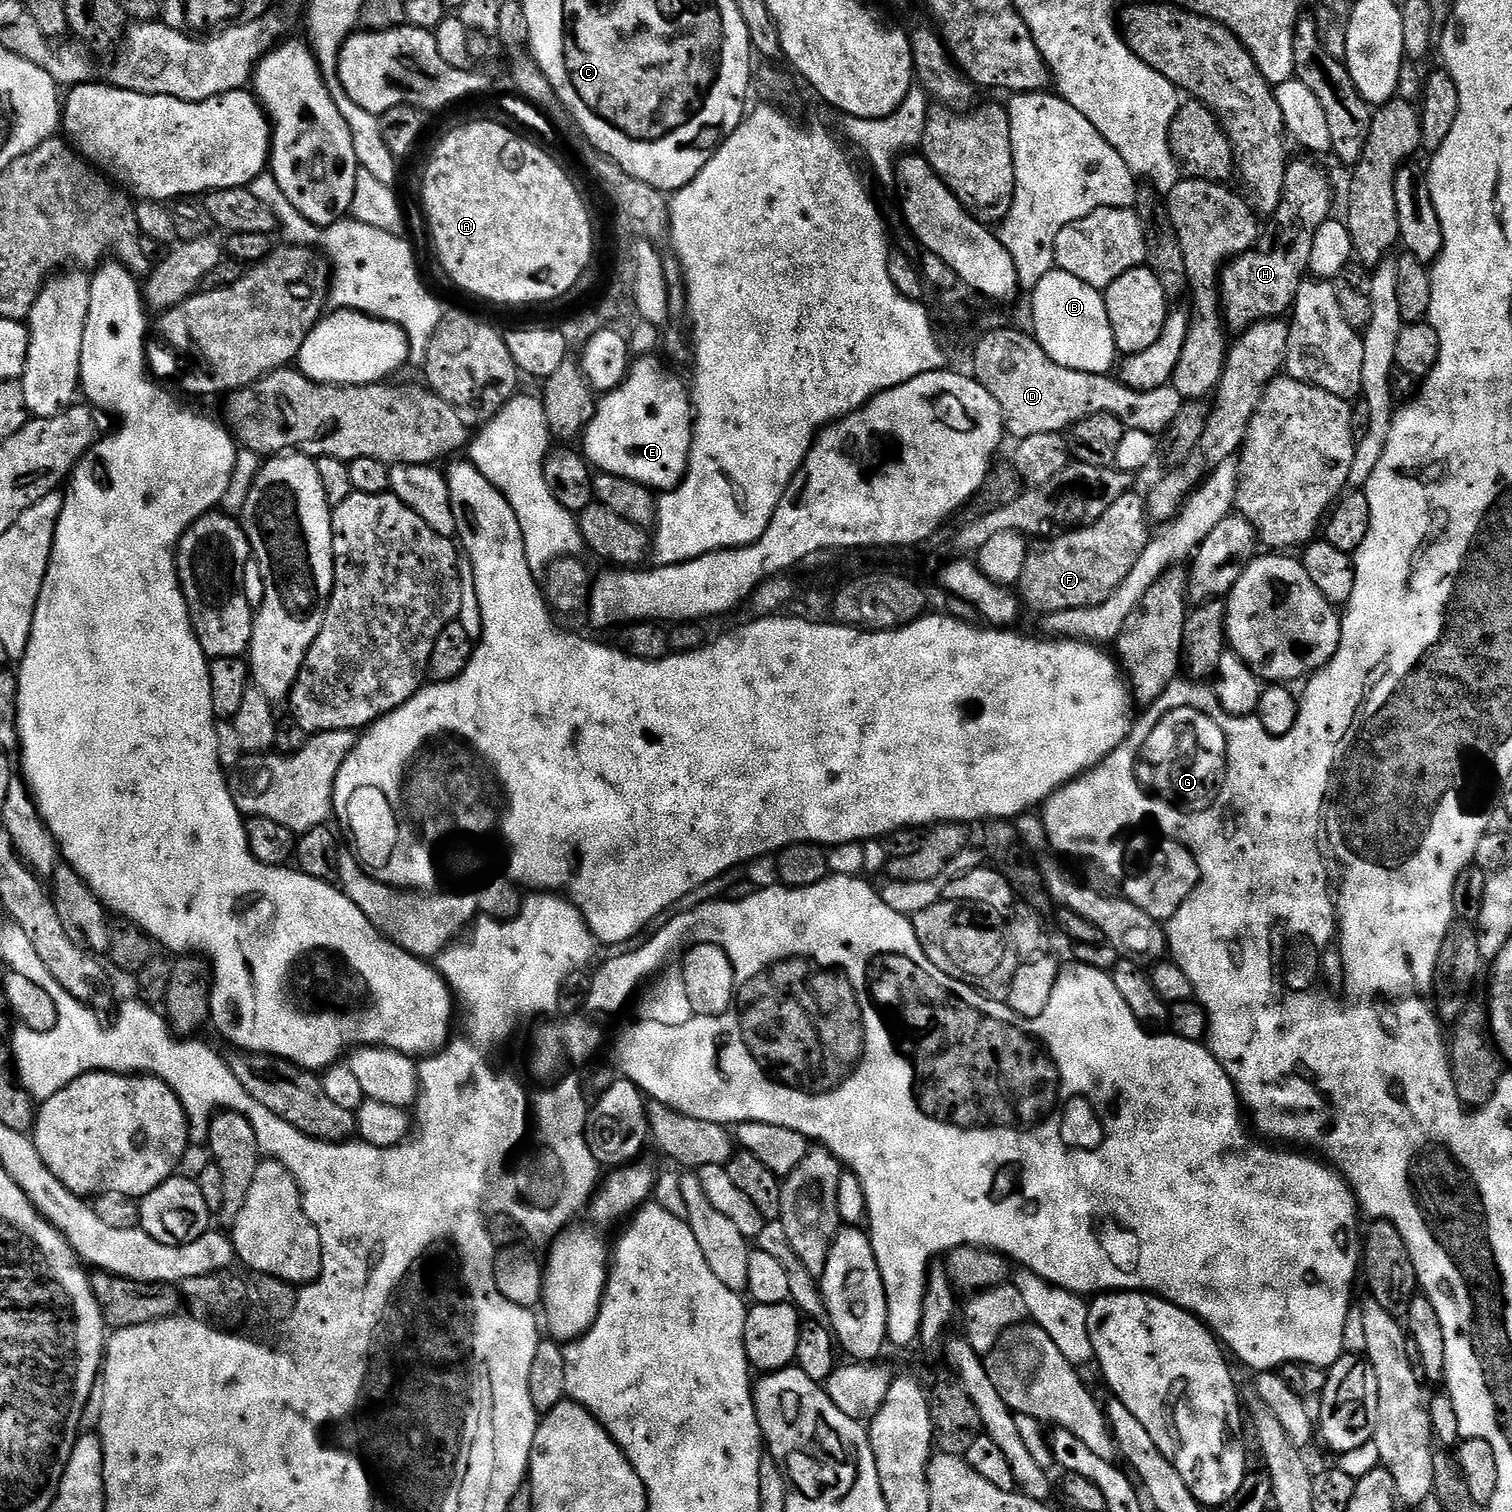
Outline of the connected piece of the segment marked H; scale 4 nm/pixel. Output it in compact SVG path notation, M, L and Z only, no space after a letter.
M1293 159L1284 175L1284 193L1280 196L1280 204L1274 215L1267 221L1261 231L1260 238L1249 252L1235 257L1224 265L1220 274L1220 303L1227 331L1232 334L1245 332L1251 324L1260 320L1280 318L1292 307L1296 291L1301 280L1308 272L1310 246L1314 240L1316 228L1322 226L1330 218L1332 208L1332 188L1324 181L1324 172L1320 168L1307 168L1302 161Z

